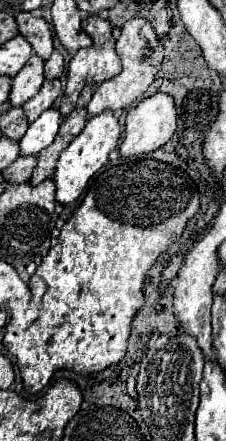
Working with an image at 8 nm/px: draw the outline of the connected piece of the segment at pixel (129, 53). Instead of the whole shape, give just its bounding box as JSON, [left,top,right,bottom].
[86,17,164,117]

